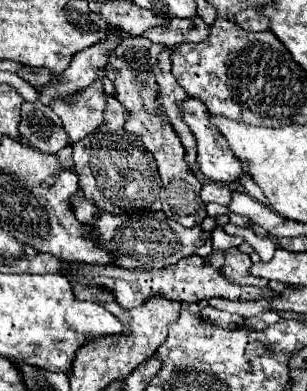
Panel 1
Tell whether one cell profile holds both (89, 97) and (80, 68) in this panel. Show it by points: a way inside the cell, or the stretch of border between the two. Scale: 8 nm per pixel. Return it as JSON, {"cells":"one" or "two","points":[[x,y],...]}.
{"cells":"two","points":[[49,106],[51,101],[55,99],[71,99],[73,95],[78,94],[79,91],[87,88],[97,79]]}

